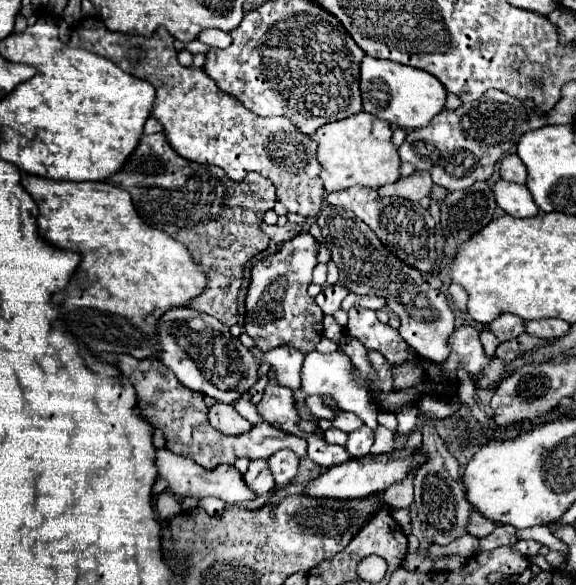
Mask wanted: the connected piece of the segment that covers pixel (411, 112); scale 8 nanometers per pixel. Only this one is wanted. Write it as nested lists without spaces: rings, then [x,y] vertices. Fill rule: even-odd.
[[[366,56],[360,64],[360,90],[366,112],[404,130],[426,128],[432,118],[444,110],[446,104],[446,88],[436,82],[432,74],[394,62],[380,62],[372,56]]]

